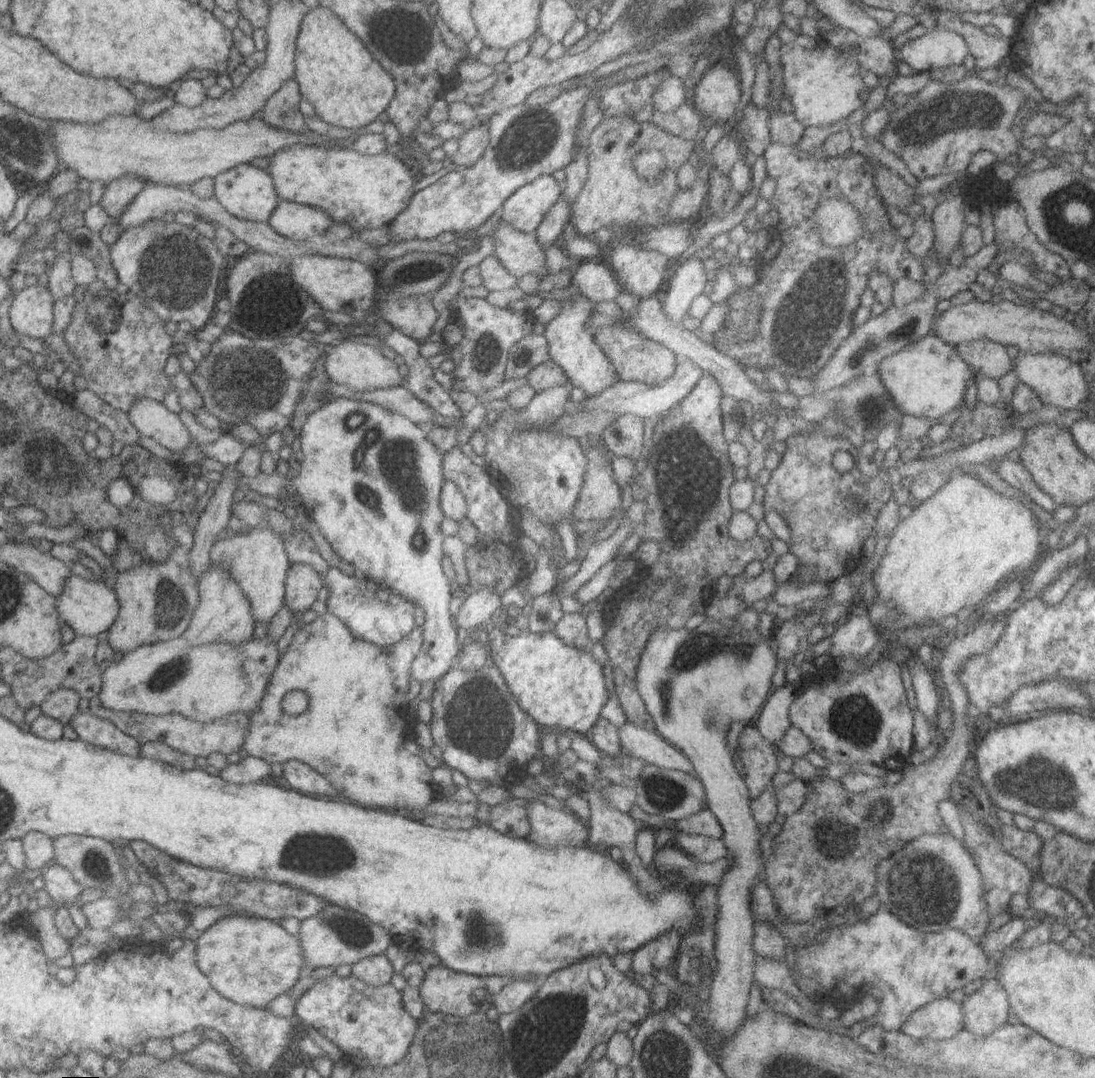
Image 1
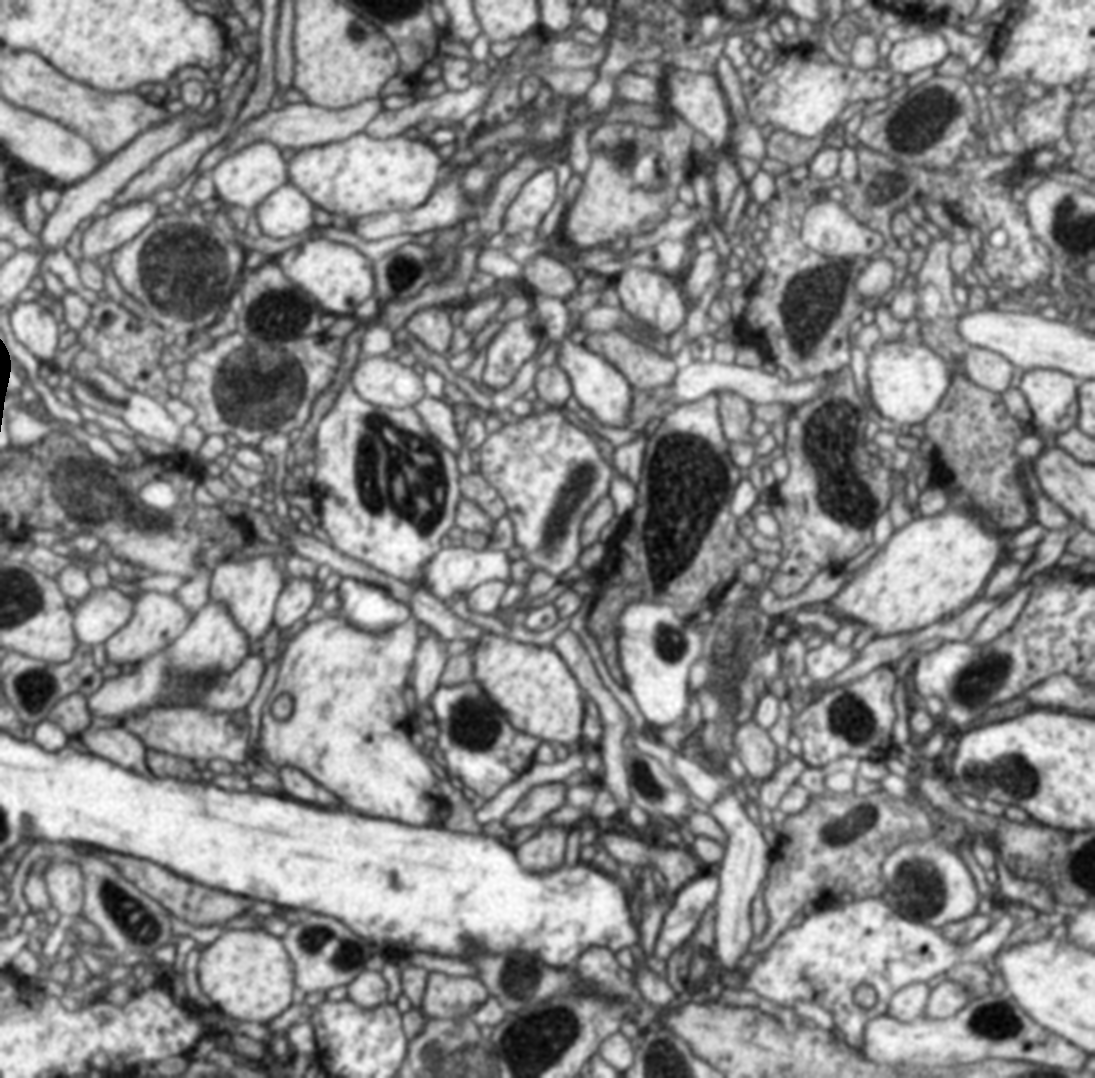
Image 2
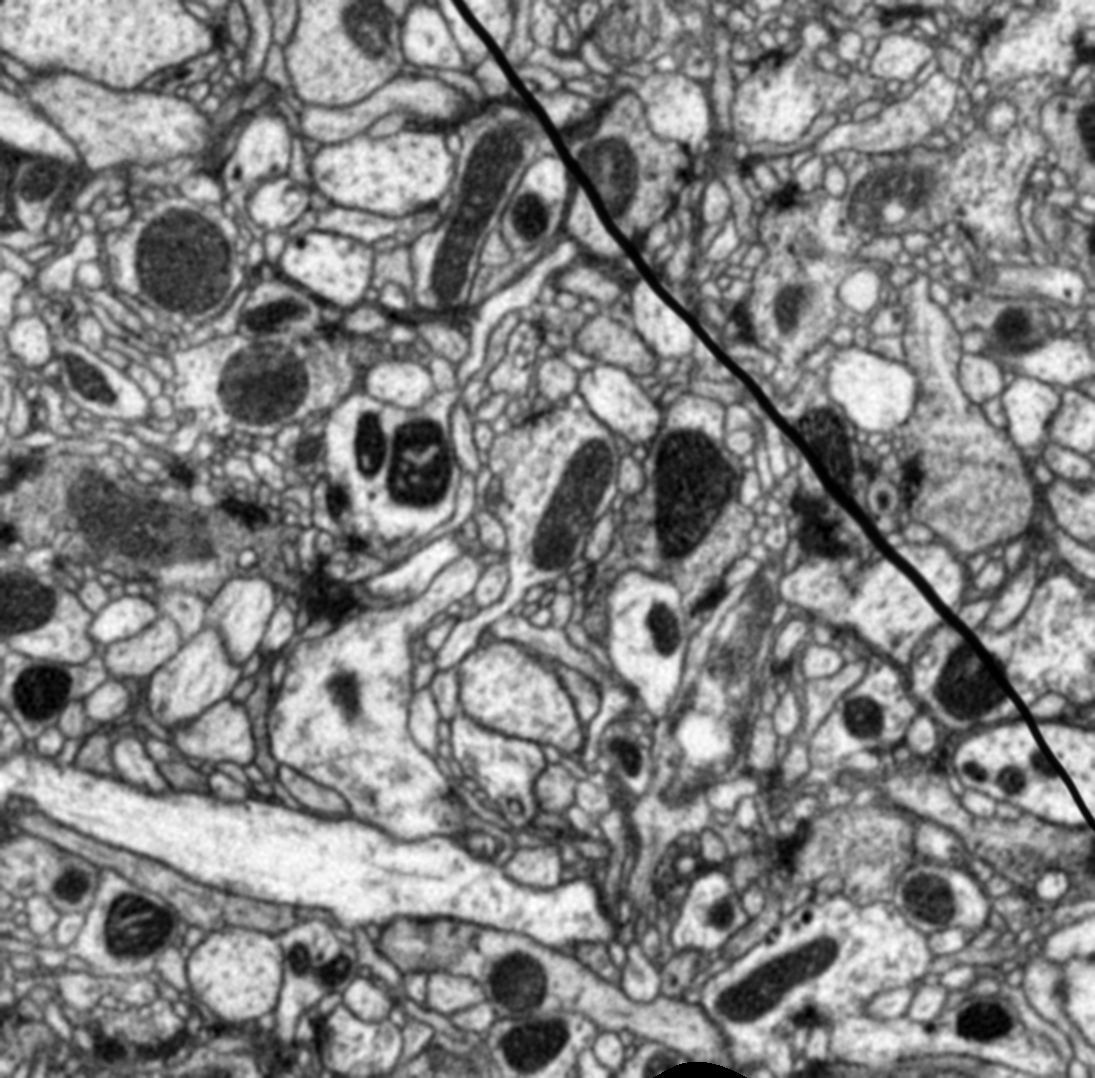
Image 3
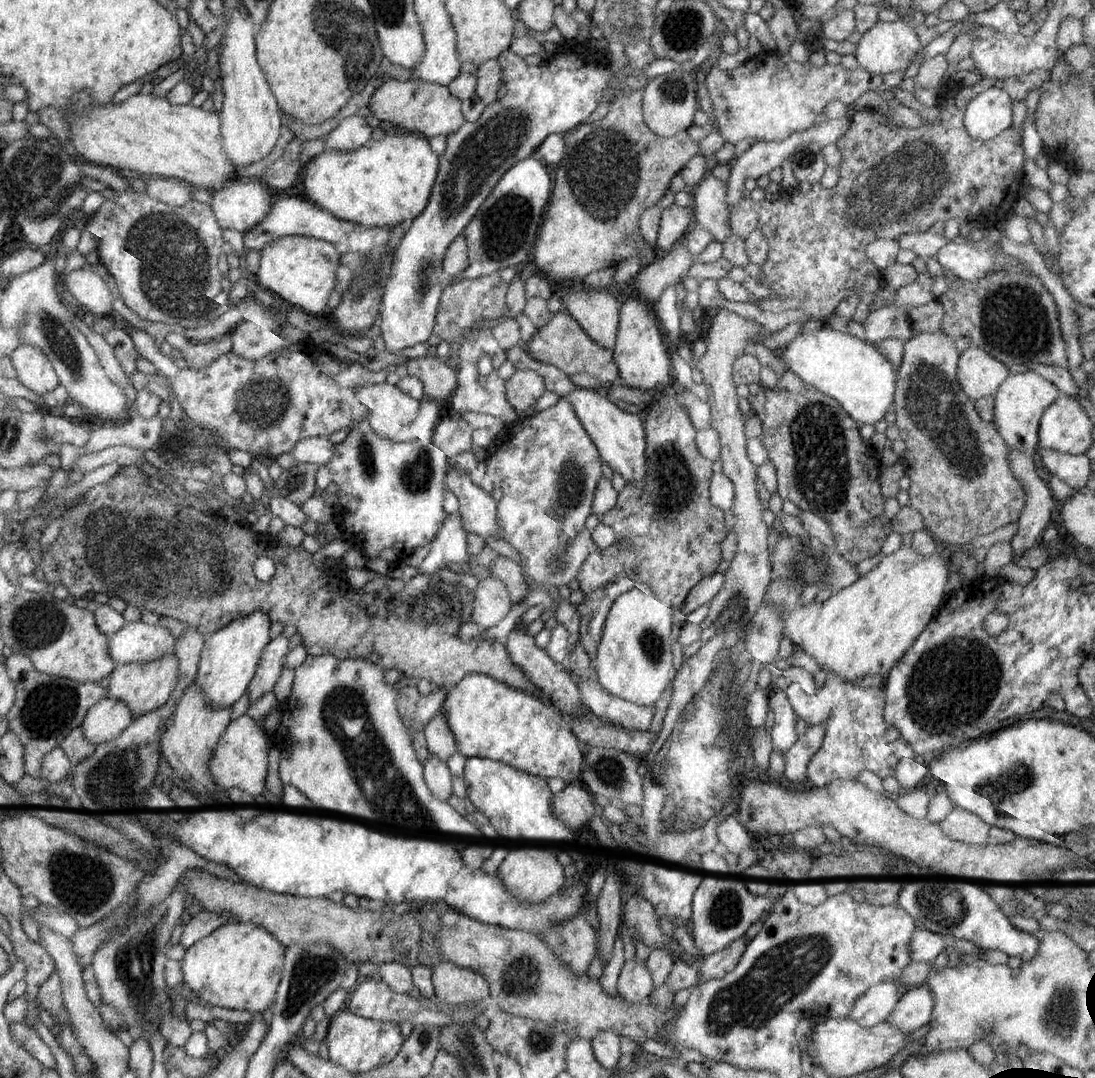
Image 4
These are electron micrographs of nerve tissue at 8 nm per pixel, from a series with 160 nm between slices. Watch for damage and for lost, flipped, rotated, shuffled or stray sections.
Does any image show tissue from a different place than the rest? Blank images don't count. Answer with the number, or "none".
none

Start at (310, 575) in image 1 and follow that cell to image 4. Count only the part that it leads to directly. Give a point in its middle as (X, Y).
(271, 665)

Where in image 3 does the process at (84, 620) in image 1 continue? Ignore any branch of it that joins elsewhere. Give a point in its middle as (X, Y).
(124, 617)

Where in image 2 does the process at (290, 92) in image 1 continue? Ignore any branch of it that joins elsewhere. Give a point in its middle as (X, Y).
(285, 61)

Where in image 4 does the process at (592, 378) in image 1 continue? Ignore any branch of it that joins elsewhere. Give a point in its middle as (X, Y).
(620, 436)

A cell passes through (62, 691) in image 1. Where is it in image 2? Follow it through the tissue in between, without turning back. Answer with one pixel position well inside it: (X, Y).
(71, 713)

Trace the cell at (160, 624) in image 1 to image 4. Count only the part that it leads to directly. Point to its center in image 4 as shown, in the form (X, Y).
(144, 688)

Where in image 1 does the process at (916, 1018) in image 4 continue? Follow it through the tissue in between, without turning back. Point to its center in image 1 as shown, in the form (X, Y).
(987, 1010)

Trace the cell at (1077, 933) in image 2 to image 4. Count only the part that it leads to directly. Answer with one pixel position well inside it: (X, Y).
(1052, 1008)

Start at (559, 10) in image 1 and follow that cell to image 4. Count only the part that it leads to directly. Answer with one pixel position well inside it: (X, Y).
(536, 12)

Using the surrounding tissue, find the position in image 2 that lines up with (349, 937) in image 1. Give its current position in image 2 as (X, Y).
(349, 947)

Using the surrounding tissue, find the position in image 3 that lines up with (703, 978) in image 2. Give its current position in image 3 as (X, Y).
(705, 976)

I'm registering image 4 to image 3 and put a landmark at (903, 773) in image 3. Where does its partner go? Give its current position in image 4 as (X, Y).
(904, 794)

